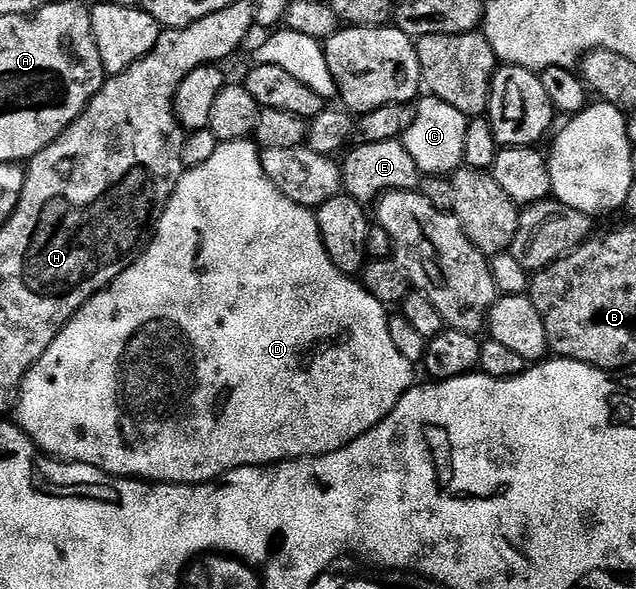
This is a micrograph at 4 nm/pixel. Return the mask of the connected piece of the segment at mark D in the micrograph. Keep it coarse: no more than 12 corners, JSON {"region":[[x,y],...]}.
{"region":[[254,140],[23,376],[164,485],[320,457],[416,370]]}

